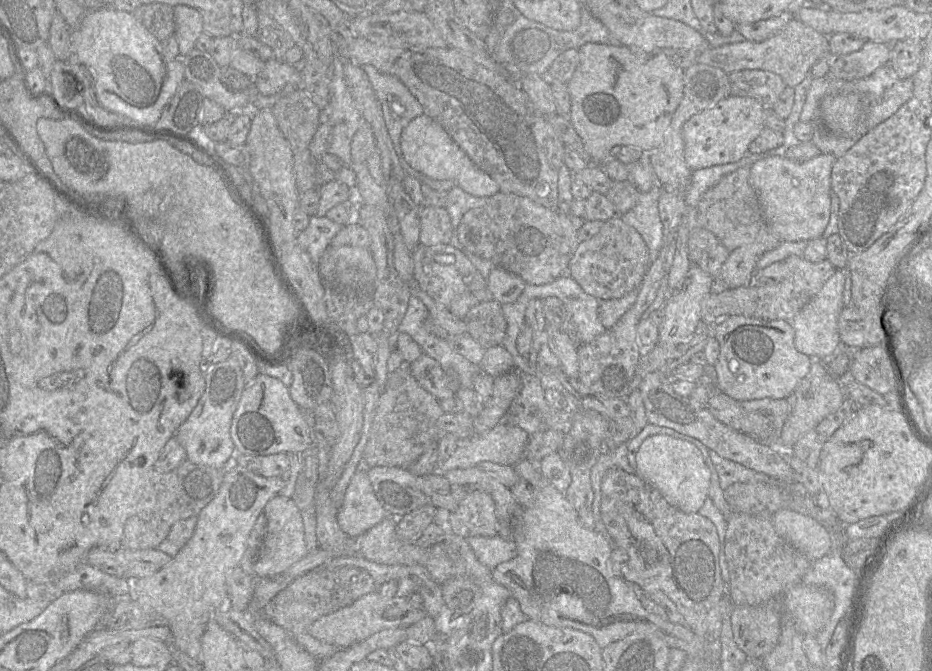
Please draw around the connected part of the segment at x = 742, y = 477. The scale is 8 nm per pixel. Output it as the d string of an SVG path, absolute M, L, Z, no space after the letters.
M709 449L708 454L718 473L722 490L726 490L734 483L757 483L770 480L771 478L763 473L746 468L739 463L725 459L713 450Z

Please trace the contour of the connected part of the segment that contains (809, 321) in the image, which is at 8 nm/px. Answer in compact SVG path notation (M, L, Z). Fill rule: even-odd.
M836 269L835 274L828 279L820 292L802 308L792 321L788 321L795 331L794 344L796 349L811 359L830 358L840 349L838 318L844 308L845 279L845 270Z

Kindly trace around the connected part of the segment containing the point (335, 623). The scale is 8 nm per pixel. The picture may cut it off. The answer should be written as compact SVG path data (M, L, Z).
M373 591L352 604L317 619L309 628L309 634L319 641L346 648L382 630L408 627L421 620L425 615L424 608L415 608L409 603L406 596L387 597L378 591Z

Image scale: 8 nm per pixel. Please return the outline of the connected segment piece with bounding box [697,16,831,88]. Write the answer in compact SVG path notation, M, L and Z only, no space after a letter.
M793 16L784 28L761 42L745 40L709 47L699 53L697 63L720 68L727 74L746 69L770 71L779 75L787 87L794 88L806 78L817 61L827 57L831 57L829 36L817 32Z

